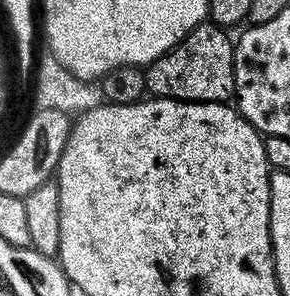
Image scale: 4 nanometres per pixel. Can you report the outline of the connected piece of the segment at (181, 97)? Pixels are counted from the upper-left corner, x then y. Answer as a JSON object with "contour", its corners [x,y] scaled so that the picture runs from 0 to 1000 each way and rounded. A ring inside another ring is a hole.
{"contour":[[[734,81],[676,91],[617,155],[500,226],[507,307],[534,334],[576,331],[597,345],[790,348],[814,321],[814,142],[779,115],[790,111],[769,91]]]}

